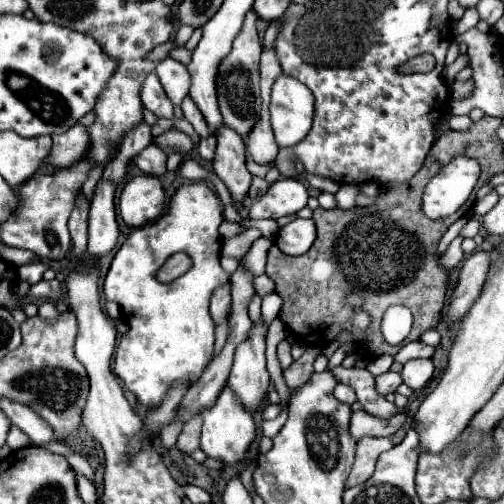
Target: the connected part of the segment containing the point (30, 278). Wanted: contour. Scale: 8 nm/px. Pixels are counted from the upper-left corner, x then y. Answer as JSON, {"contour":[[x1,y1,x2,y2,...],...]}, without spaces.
{"contour":[[36,261,17,268,17,277,19,280,26,281,33,285,43,279,43,274,48,266,41,261]]}

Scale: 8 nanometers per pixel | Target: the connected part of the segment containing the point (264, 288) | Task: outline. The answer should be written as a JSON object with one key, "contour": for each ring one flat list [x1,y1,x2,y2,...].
{"contour":[[258,275,258,277,254,279,254,289,256,289,256,293,258,293,260,297,264,297,264,295,268,295,270,291,274,291,274,283,272,283,272,279,270,279,268,275]]}

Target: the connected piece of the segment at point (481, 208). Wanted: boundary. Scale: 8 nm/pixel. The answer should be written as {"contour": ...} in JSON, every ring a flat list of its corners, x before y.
{"contour":[[490,191,486,197,482,197,476,205,474,205,474,213,476,215,486,215,498,201,498,193,496,191]]}

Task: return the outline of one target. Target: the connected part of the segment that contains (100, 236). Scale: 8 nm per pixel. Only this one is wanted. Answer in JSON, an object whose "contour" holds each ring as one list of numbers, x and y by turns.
{"contour":[[100,179,94,189,94,197,90,203,88,215,88,253,92,257,106,255,118,241,118,223,114,209,114,191,116,185,108,179]]}

